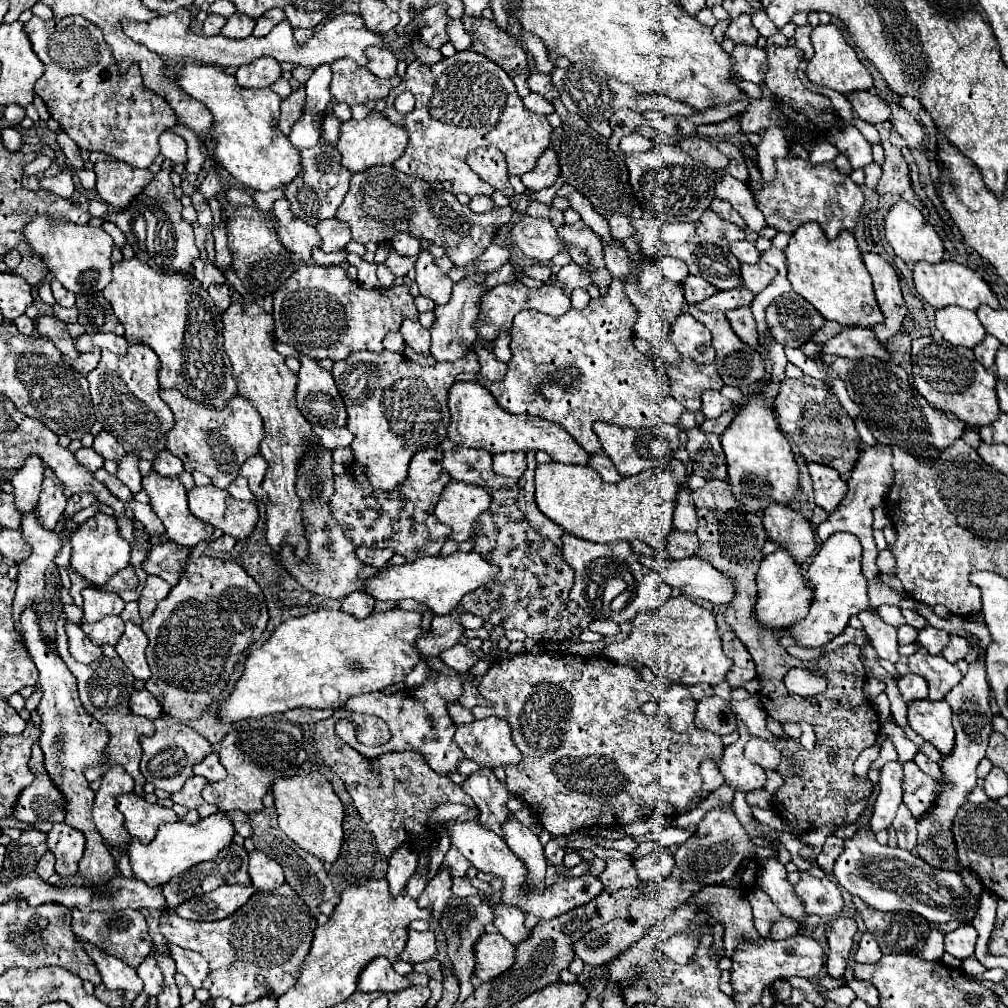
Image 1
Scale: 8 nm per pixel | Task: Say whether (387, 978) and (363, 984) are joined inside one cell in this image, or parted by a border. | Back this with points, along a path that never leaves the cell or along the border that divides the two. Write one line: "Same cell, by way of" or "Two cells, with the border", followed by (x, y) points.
Same cell, by way of (375, 974)

